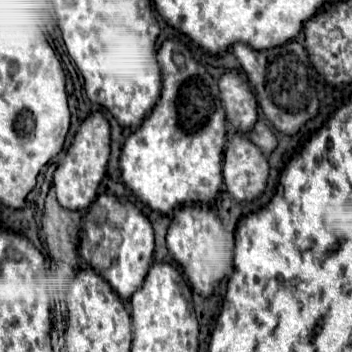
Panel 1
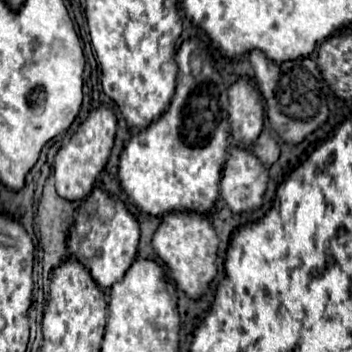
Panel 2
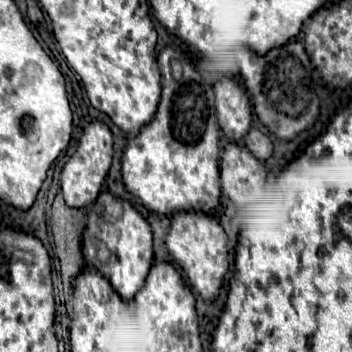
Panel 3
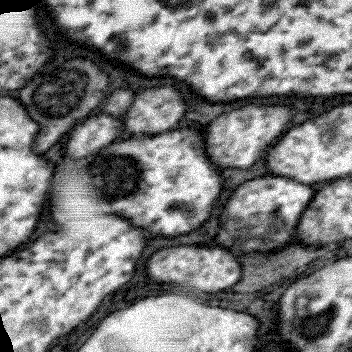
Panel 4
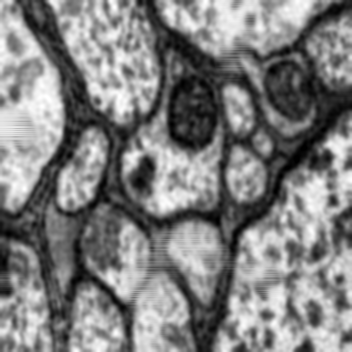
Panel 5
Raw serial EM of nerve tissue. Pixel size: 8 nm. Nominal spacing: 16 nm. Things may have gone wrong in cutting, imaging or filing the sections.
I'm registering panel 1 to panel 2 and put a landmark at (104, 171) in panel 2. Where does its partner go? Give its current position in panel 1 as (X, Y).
(106, 178)

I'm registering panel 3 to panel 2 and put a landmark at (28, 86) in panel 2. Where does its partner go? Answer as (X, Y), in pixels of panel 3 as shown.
(16, 113)

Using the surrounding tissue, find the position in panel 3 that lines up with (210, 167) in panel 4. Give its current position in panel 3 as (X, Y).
(175, 210)

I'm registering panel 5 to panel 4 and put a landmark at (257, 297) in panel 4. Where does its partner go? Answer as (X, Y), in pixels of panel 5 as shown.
(37, 220)

